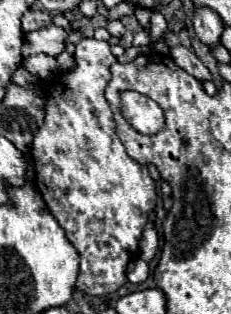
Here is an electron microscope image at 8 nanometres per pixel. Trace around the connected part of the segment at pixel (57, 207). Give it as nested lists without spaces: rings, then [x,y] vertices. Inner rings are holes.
[[[82,38],[74,53],[76,70],[60,76],[58,84],[46,92],[46,120],[36,132],[32,144],[32,158],[36,162],[36,186],[66,238],[80,254],[80,272],[76,288],[92,294],[112,294],[126,280],[126,264],[138,256],[138,242],[148,224],[148,214],[156,206],[156,184],[148,174],[148,168],[134,162],[122,142],[116,136],[110,106],[104,98],[104,88],[110,82],[110,66],[116,58],[110,52],[110,44],[94,38]]]

